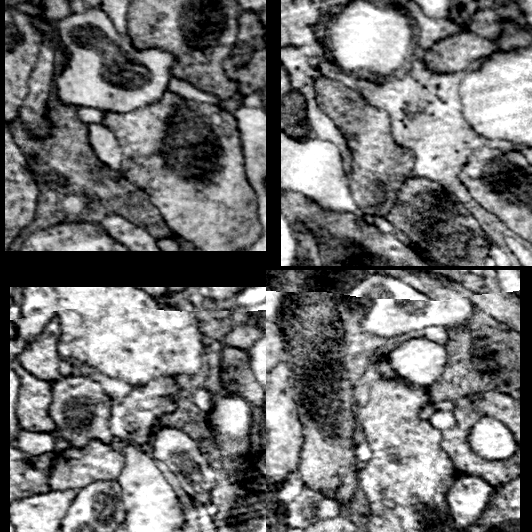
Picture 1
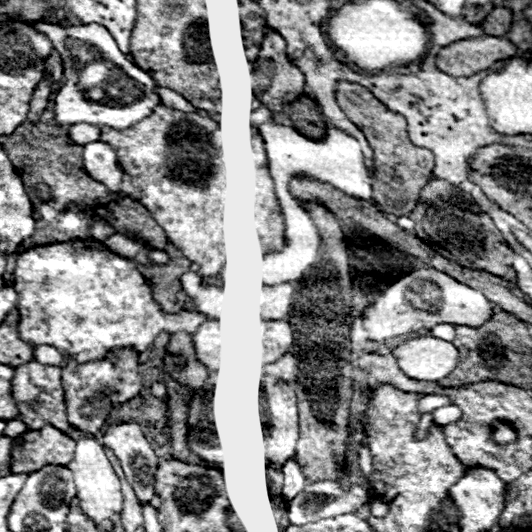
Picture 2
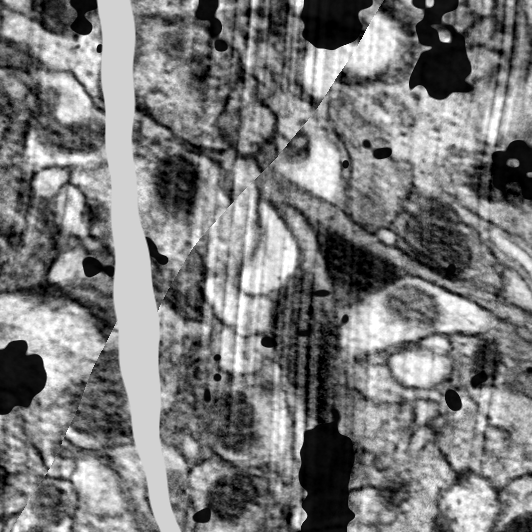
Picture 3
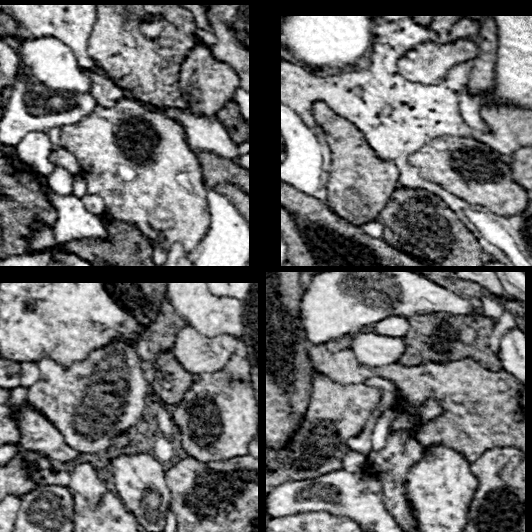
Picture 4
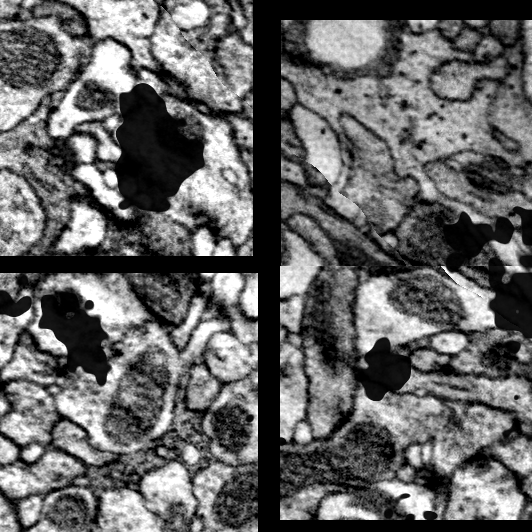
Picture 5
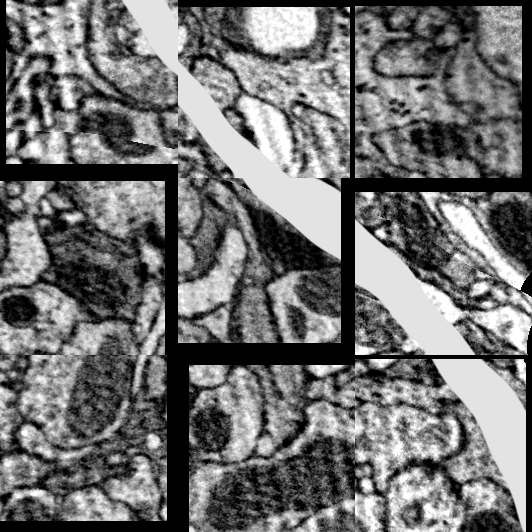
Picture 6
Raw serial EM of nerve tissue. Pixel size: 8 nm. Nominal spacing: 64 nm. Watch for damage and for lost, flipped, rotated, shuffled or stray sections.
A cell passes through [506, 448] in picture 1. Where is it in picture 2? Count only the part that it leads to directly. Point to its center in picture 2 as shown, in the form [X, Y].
[503, 433]

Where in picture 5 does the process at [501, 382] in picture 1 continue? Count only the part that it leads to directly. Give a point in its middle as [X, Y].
[489, 354]

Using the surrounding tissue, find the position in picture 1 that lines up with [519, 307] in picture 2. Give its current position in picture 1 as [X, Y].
[508, 311]

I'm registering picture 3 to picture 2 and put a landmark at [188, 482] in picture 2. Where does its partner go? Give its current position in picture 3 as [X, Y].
[221, 487]

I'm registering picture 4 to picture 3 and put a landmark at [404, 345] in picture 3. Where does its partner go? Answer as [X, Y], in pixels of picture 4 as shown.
[366, 326]

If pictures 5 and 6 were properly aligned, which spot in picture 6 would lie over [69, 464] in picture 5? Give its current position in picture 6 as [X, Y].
[29, 463]

